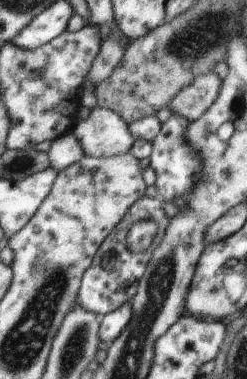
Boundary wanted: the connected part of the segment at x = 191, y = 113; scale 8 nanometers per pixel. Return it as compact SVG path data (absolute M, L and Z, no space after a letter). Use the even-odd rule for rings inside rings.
M214 71L199 75L172 98L171 114L183 116L189 123L199 120L217 100L221 87L222 79Z

